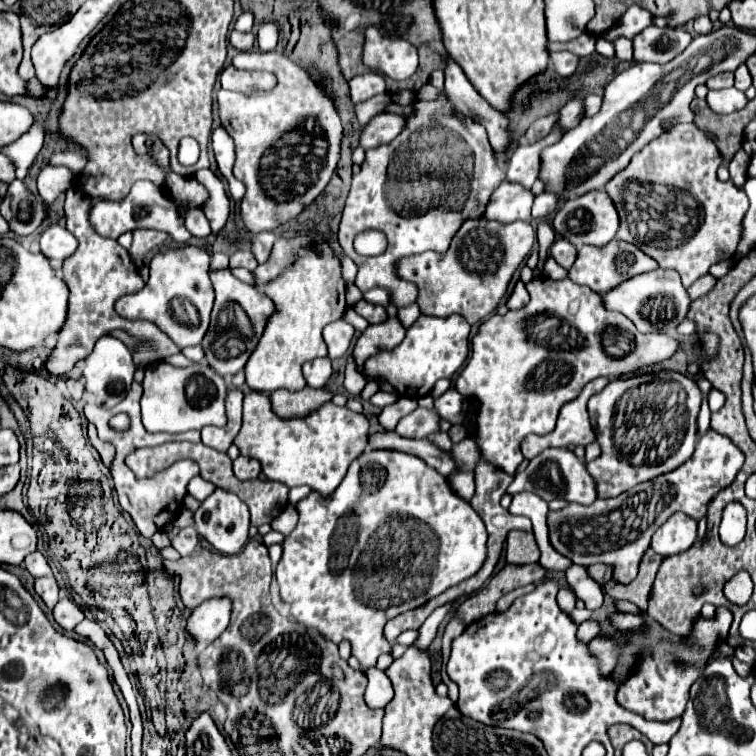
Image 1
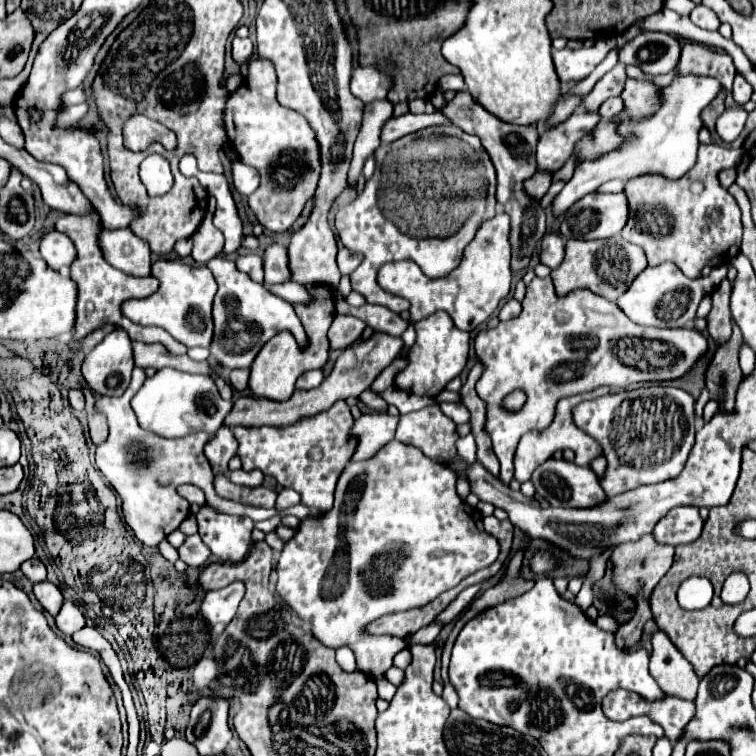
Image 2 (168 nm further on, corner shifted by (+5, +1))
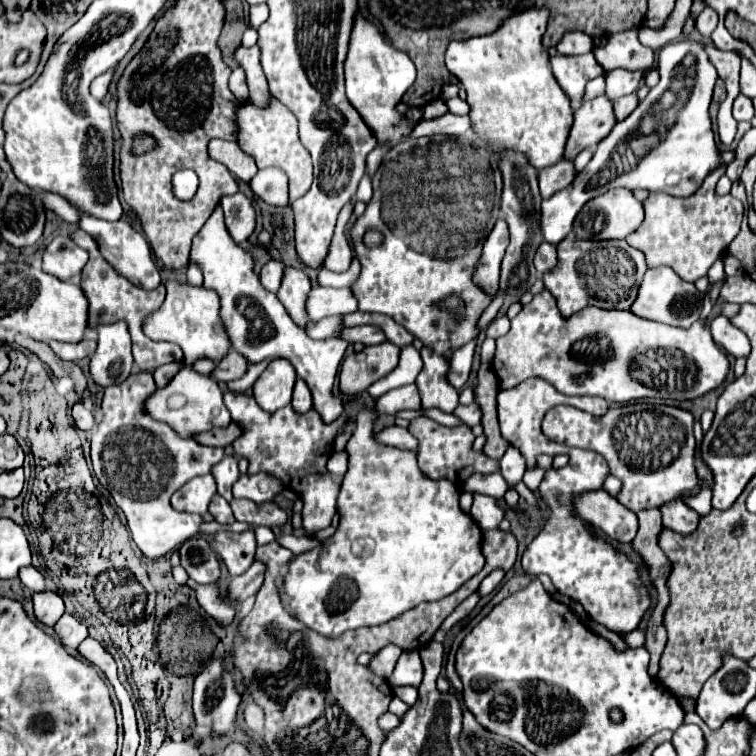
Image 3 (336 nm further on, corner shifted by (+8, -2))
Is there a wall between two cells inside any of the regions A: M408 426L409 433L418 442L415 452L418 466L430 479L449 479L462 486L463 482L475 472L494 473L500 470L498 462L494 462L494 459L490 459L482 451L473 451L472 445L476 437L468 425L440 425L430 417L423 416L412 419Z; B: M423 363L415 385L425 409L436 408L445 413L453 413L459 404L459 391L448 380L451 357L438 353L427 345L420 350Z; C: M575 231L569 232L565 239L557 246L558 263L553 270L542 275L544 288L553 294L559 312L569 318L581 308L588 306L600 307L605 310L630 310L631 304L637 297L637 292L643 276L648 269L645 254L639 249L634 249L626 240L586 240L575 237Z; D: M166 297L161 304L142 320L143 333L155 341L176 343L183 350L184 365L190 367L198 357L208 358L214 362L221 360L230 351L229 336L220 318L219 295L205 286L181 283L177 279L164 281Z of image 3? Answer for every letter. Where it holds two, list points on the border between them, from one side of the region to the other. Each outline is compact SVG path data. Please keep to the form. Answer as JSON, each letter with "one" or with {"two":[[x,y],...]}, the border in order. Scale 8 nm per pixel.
{"A":"one","B":"one","C":"one","D":"one"}

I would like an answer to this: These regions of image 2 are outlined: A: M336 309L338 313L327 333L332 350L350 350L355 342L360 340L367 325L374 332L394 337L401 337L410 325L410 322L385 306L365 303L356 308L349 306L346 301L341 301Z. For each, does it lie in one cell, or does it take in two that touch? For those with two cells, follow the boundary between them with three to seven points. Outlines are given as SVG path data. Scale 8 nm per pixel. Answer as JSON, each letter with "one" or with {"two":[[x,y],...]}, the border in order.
{"A":{"two":[[338,312],[354,315],[367,324]]}}

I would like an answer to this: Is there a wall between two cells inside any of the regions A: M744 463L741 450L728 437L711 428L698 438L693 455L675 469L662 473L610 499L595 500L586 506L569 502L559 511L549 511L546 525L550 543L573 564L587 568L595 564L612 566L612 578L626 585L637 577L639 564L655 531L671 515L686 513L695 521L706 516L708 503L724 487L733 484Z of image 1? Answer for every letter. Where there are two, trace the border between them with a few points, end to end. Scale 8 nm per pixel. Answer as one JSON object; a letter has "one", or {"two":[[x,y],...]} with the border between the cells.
{"A":"one"}

